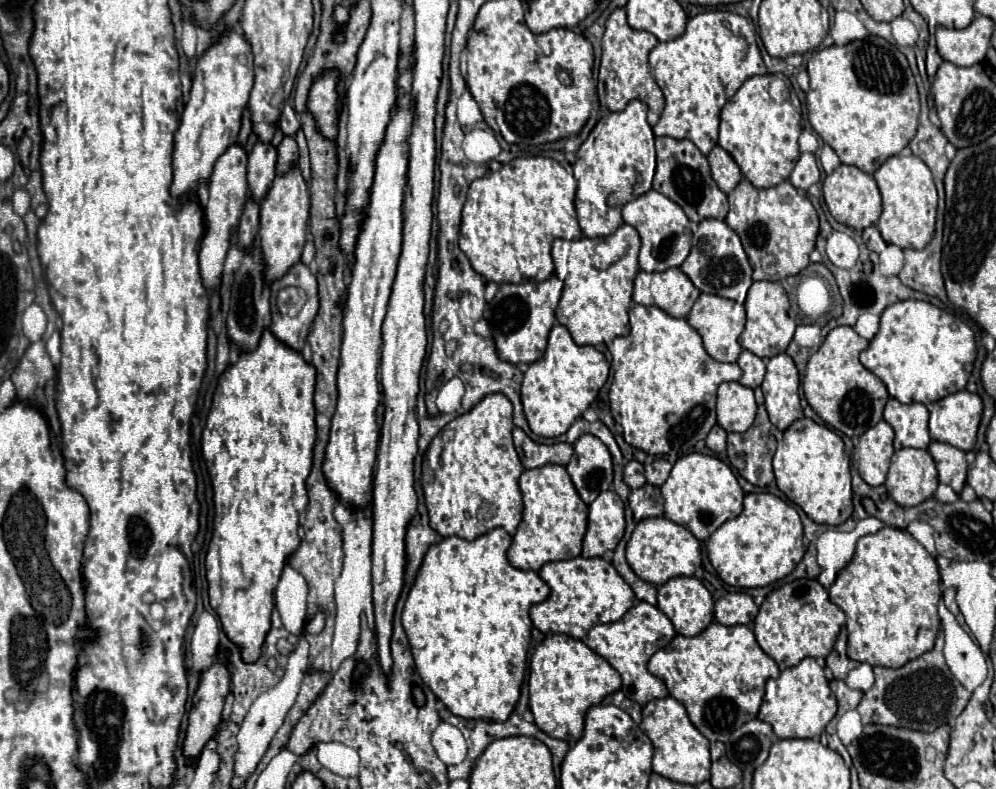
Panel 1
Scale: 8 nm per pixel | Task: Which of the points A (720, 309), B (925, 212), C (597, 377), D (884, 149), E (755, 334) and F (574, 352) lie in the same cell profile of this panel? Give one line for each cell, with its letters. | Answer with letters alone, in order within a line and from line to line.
A
B
C F
D
E

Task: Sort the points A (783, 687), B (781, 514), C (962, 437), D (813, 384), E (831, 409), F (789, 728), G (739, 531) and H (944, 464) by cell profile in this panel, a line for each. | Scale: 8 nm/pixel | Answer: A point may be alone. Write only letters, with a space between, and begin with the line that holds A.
A F
B G
C
D E
H

